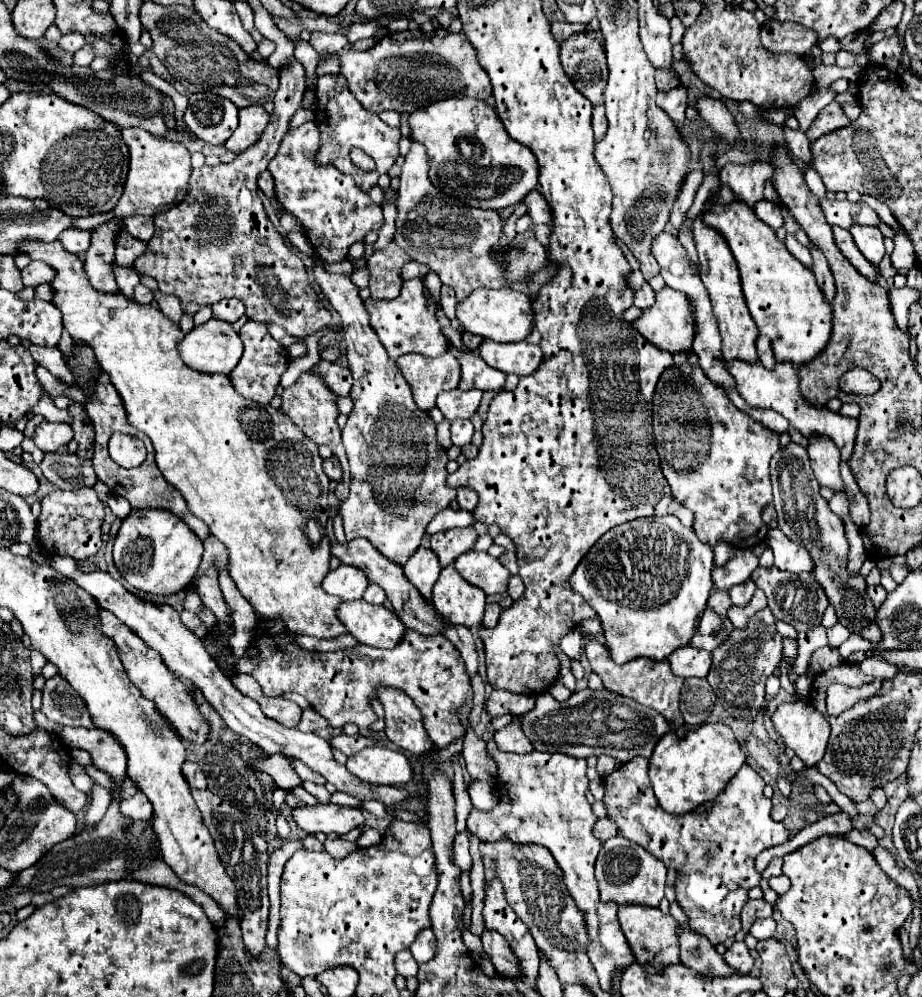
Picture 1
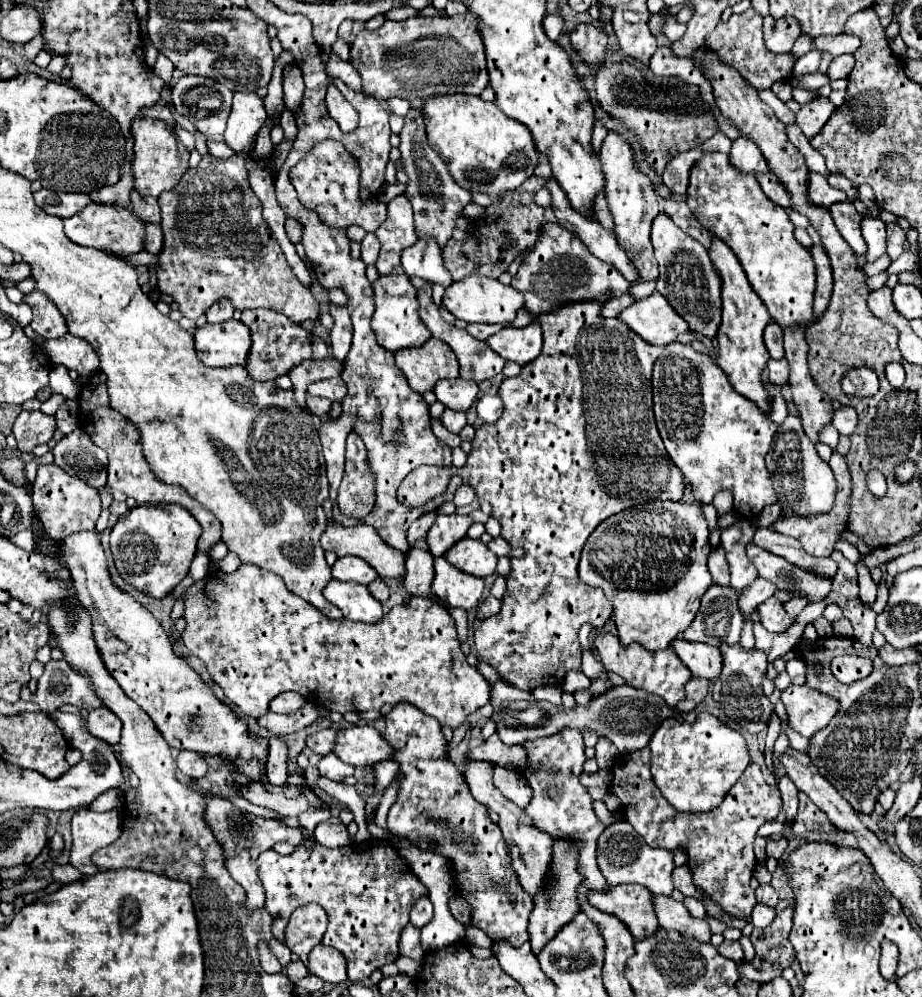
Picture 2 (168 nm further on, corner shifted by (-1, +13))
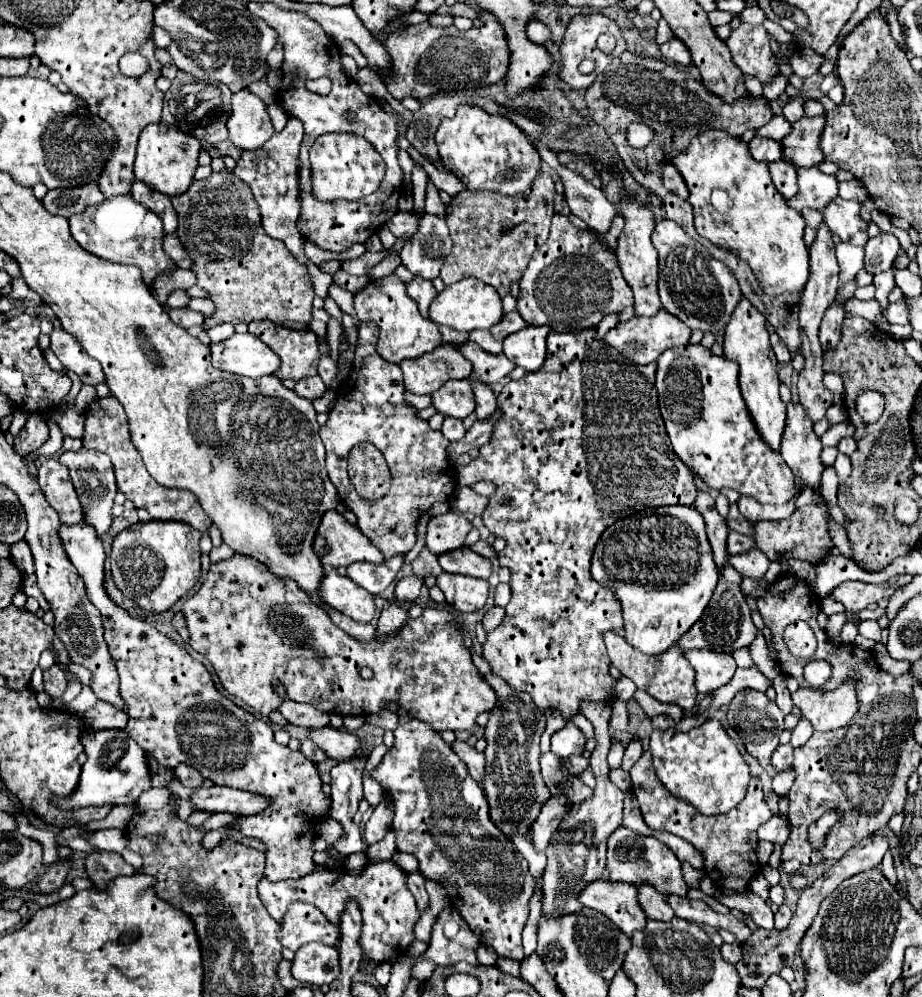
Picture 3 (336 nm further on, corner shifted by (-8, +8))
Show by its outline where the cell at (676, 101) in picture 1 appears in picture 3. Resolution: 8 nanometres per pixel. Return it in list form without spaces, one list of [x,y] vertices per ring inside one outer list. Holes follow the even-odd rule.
[[[673,38],[671,42],[665,42],[665,44],[661,46],[661,54],[663,54],[665,58],[669,58],[671,62],[683,66],[683,68],[687,68],[687,66],[693,64],[689,50],[687,50],[685,44],[683,44],[681,40],[677,40],[677,38]]]

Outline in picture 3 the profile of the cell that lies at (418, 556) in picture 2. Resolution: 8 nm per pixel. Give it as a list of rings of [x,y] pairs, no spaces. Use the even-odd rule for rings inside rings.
[[[409,576],[409,578],[401,578],[397,582],[397,588],[395,588],[395,598],[399,602],[407,600],[407,602],[413,602],[419,598],[419,588],[425,584],[425,576]]]

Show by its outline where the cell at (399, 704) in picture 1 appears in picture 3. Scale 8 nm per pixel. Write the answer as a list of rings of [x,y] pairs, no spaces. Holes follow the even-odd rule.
[[[407,720],[395,728],[395,746],[383,756],[381,764],[371,774],[389,794],[395,810],[393,830],[397,836],[397,850],[417,856],[419,870],[425,878],[431,878],[449,894],[449,900],[469,924],[473,934],[481,938],[485,946],[491,946],[499,956],[523,960],[521,930],[529,918],[529,900],[535,894],[537,880],[529,872],[527,860],[505,836],[489,836],[485,830],[499,830],[489,816],[489,804],[485,792],[475,780],[467,780],[465,764],[457,758],[453,748],[423,720]]]

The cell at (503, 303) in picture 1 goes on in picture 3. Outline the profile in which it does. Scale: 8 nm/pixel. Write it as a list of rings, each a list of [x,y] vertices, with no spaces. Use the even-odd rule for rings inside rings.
[[[469,278],[469,280],[461,280],[457,284],[447,286],[437,296],[437,300],[433,300],[433,304],[429,308],[429,316],[435,324],[445,324],[455,330],[471,332],[477,328],[491,328],[493,324],[501,322],[503,302],[501,302],[501,296],[489,284],[483,284],[477,278]]]

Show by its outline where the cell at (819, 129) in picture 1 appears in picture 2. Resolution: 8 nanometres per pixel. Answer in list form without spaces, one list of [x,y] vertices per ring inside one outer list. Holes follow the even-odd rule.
[[[818,97],[800,107],[800,111],[796,113],[796,125],[802,129],[806,139],[812,139],[814,135],[818,135],[818,131],[830,119],[834,109],[836,107],[832,105],[832,101],[828,97]]]

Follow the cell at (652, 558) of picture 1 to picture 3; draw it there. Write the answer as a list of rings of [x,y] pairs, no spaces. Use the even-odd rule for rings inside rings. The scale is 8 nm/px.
[[[693,506],[649,508],[611,524],[601,534],[595,546],[591,574],[599,584],[611,588],[617,600],[621,602],[625,620],[625,640],[633,648],[649,656],[667,652],[701,618],[719,580],[719,570],[713,562],[713,554],[705,534],[703,516]]]

